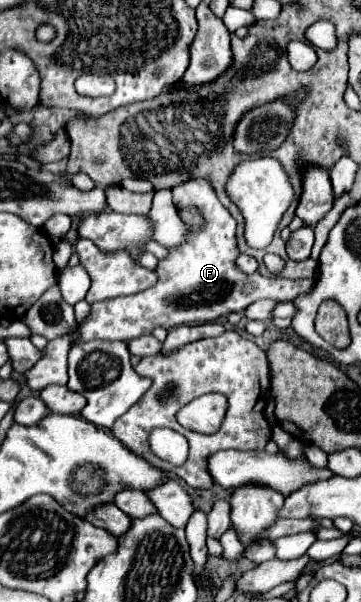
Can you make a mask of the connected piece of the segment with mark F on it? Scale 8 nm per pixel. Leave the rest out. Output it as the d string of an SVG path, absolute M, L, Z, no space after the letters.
M194 179L172 189L172 201L176 209L196 207L202 215L202 229L192 231L186 225L186 241L168 247L168 257L158 261L158 283L148 291L98 301L92 305L88 317L78 325L82 341L130 341L142 335L150 335L152 329L172 329L188 323L208 323L230 313L244 313L248 305L262 299L274 299L278 303L292 303L300 295L308 295L314 287L314 279L284 279L262 277L260 273L244 275L236 265L236 221L228 209L218 201L208 181Z

